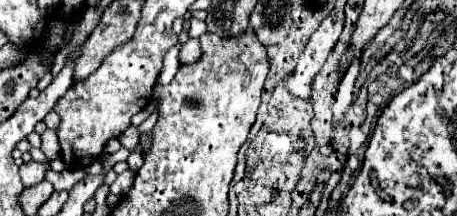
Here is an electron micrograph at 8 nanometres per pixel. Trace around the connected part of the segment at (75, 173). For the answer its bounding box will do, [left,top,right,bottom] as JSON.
[45,169,87,191]

